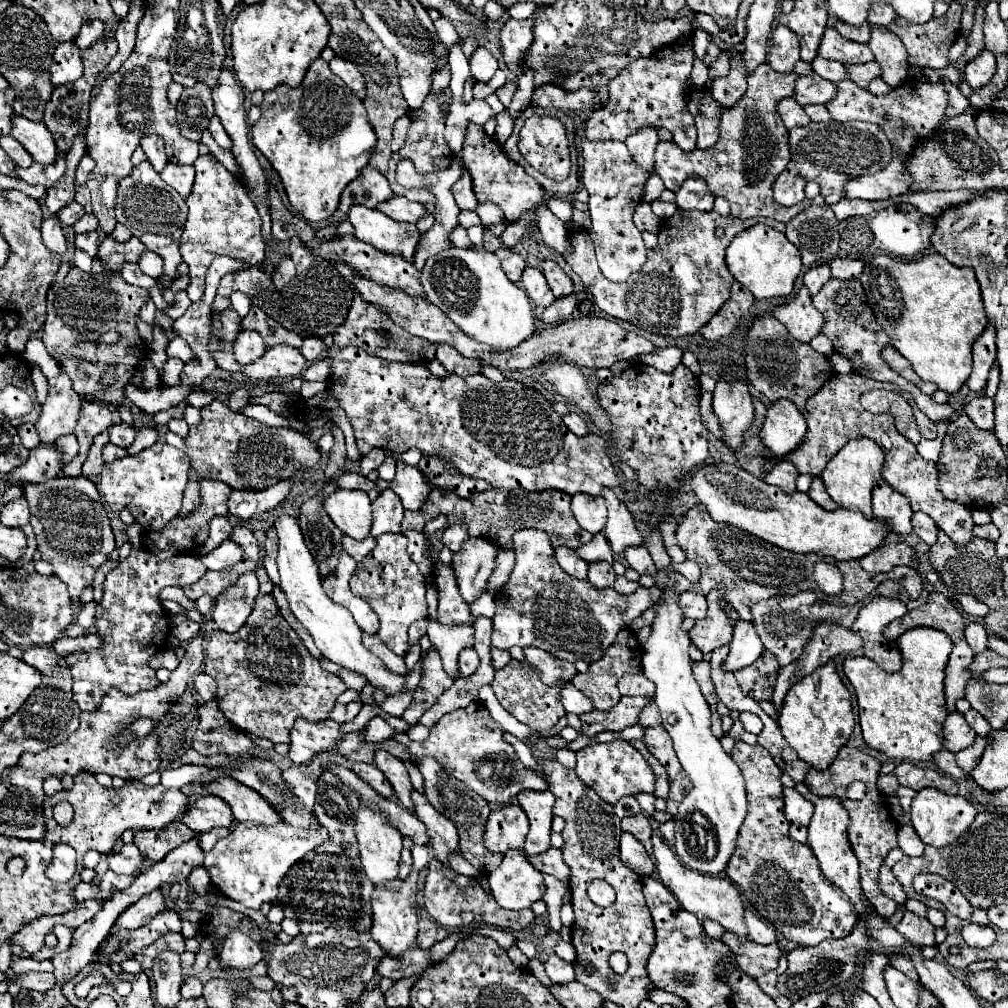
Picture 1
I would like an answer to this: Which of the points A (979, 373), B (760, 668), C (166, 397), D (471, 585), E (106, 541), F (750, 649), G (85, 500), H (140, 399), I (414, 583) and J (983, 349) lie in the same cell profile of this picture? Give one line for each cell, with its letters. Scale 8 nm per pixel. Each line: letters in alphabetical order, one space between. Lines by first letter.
A J
B
C H
D
E G
F
I

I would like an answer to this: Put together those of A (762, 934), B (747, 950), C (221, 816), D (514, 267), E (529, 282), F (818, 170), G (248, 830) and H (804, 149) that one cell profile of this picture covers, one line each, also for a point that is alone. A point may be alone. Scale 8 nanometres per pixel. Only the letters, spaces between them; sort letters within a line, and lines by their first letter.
A
B
C
D
E
F H
G

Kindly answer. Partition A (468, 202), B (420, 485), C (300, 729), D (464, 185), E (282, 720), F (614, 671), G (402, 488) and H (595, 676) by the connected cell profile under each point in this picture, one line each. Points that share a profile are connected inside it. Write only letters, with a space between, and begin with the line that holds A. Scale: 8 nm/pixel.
A D
B G
C
E
F H

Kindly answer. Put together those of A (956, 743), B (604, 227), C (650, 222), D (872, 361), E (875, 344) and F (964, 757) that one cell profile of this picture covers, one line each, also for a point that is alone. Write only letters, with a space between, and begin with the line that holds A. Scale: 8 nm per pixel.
A
B
C
D E
F

